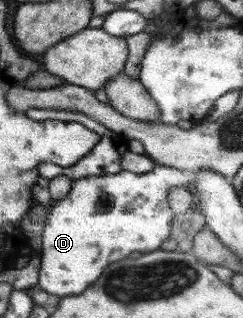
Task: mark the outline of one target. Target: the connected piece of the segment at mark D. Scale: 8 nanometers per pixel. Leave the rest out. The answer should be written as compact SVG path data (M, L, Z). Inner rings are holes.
M155 165L154 169L145 174L138 174L137 172L126 171L123 169L120 173L110 175L100 175L96 177L94 175L82 179L73 180L72 189L70 189L68 195L64 199L58 200L54 206L51 207L42 232L42 253L40 277L38 279L38 286L42 288L47 294L66 297L66 295L80 295L86 287L90 287L96 277L100 277L104 273L104 269L108 267L108 263L114 263L118 259L124 259L128 257L132 251L140 251L140 253L150 253L150 251L156 251L160 249L160 245L170 237L170 231L172 231L172 213L173 209L169 207L168 195L174 188L182 187L188 188L193 191L195 185L197 185L198 175L196 172L182 171L178 168L166 167L163 165Z

